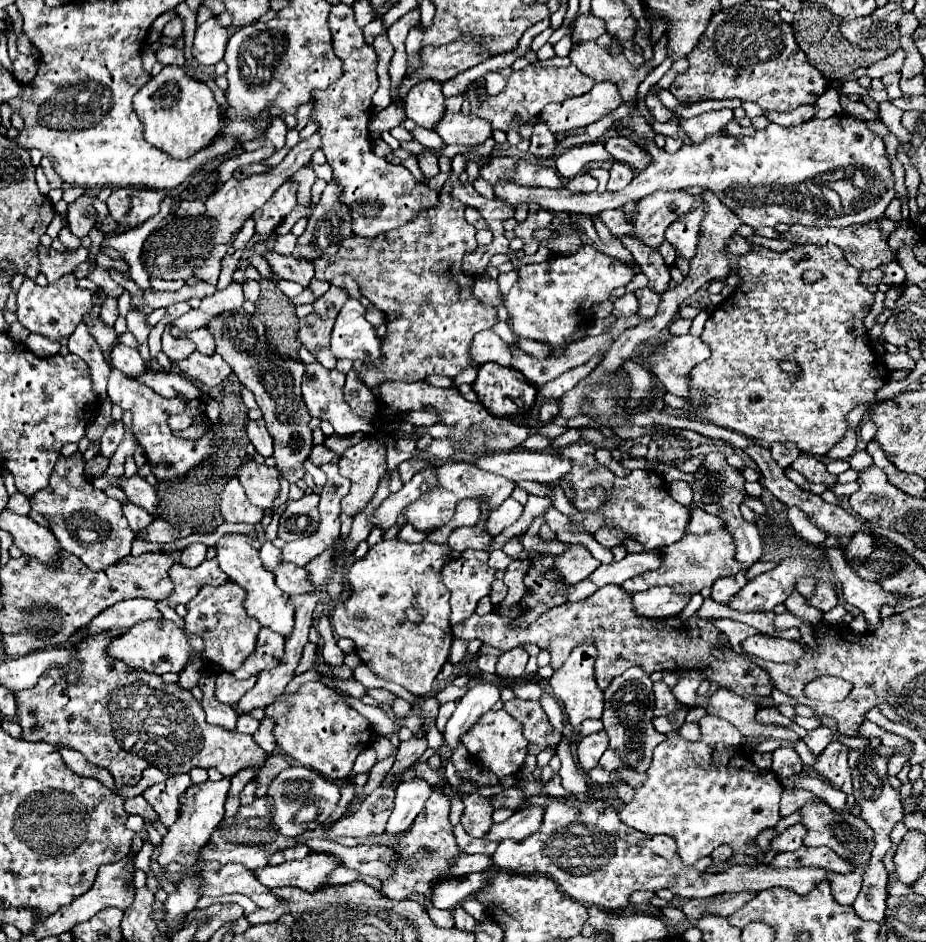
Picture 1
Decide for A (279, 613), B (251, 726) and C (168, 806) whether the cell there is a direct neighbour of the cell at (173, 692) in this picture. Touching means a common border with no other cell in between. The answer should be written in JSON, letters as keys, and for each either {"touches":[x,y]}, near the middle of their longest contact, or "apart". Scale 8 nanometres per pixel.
{"A":"apart","B":{"touches":[244,733]},"C":{"touches":[178,772]}}

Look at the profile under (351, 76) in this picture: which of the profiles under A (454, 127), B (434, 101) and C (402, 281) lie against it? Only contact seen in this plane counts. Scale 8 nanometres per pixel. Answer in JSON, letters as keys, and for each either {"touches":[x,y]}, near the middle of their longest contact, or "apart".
{"A":"apart","B":"apart","C":{"touches":[399,225]}}

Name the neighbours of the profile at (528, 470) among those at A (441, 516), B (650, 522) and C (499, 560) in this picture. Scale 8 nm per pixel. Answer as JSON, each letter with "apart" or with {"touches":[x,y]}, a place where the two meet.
{"A":{"touches":[494,473]},"B":{"touches":[562,457]},"C":"apart"}

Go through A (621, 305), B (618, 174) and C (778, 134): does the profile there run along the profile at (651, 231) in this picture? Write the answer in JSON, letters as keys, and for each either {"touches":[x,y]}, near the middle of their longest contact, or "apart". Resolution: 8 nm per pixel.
{"A":"apart","B":"apart","C":{"touches":[657,191]}}

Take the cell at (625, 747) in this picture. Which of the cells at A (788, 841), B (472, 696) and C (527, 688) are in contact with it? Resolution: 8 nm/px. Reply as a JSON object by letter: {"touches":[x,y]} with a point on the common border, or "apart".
{"A":"apart","B":"apart","C":"apart"}

